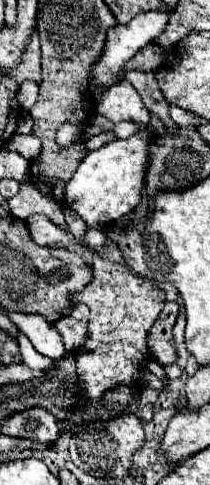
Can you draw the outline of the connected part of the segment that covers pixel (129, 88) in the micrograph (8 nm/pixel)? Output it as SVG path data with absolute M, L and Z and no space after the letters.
M119 81L111 85L99 99L97 111L111 123L119 121L137 121L147 125L151 113L145 109L139 93L129 81Z

